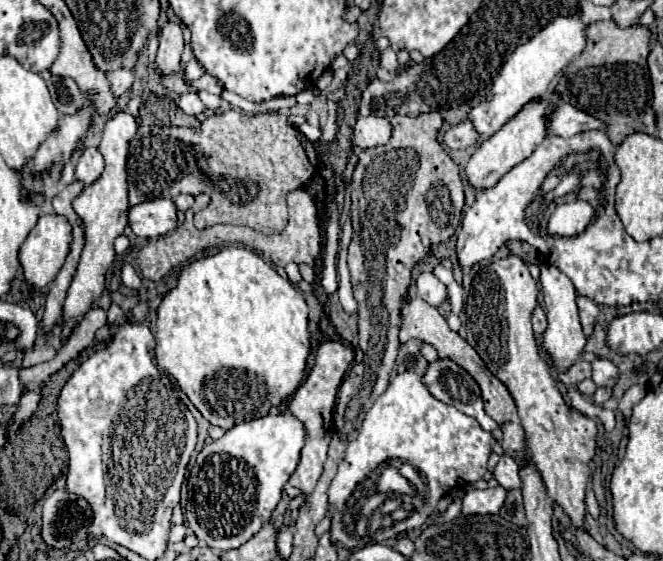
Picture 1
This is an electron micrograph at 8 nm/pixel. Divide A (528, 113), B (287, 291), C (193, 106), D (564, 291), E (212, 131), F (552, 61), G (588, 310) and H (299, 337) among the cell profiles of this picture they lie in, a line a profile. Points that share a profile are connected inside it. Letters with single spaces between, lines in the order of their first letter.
A
B H
C
D
E
F
G

